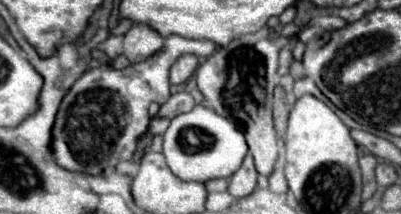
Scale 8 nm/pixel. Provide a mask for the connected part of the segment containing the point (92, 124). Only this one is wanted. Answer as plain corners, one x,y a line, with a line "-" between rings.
168,36
164,46
146,58
144,62
130,64
126,68
126,78
136,78
138,82
124,82
124,70
114,68
88,68
80,80
72,84
66,92
56,122
52,128
52,156
58,166
70,172
84,174
102,174
108,168
114,168
118,162
130,160
136,150
138,138
148,130
150,102
164,104
170,98
170,66
182,54
196,54
206,58
216,50
214,42
208,40
188,40
182,36

